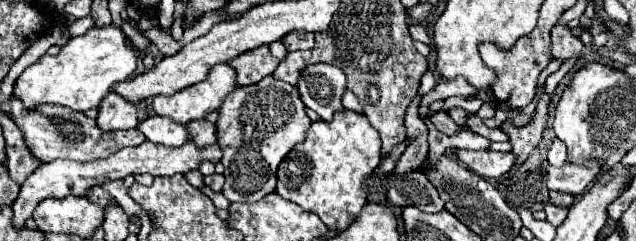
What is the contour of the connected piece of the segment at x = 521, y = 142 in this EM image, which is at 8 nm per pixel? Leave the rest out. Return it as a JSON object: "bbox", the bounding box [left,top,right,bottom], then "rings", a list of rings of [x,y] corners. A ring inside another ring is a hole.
{"bbox":[501,92,551,168],"rings":[[[543,92],[543,94],[541,94],[541,100],[539,100],[539,104],[537,104],[535,120],[533,120],[531,124],[527,124],[527,126],[523,126],[523,128],[517,128],[517,126],[513,126],[513,124],[509,124],[509,122],[503,122],[501,130],[509,134],[509,142],[513,144],[511,154],[517,156],[515,168],[517,168],[519,164],[523,164],[523,162],[527,160],[527,156],[537,148],[537,144],[539,144],[539,140],[541,140],[541,134],[543,134],[543,130],[545,130],[545,126],[547,126],[549,104],[551,104],[551,100],[549,100],[549,96]]]}

